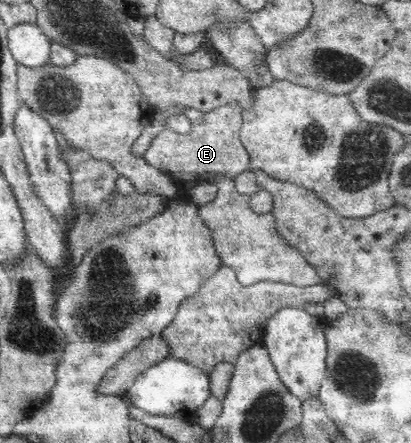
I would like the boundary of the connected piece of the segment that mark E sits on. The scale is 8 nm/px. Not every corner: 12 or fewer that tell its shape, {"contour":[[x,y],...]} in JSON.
{"contour":[[237,104],[204,113],[189,133],[165,126],[143,155],[178,186],[250,168]]}

